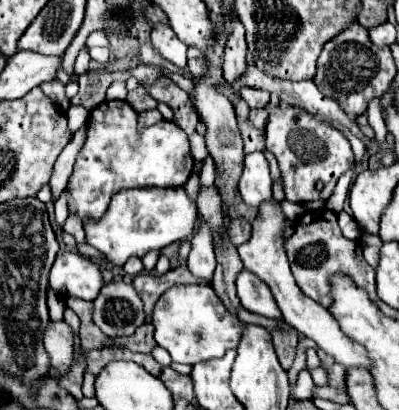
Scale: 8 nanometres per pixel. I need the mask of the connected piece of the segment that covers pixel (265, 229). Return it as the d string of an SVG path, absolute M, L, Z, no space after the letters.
M272 198L270 204L262 204L262 208L258 208L256 220L252 222L252 236L250 236L250 240L246 244L238 246L238 254L240 254L240 258L244 262L244 268L254 272L258 278L262 278L268 284L268 288L272 290L272 296L274 296L274 300L276 300L276 304L278 304L278 308L282 312L284 322L288 322L292 328L296 328L302 336L312 338L320 350L324 350L326 354L336 358L338 364L328 368L330 386L346 388L346 368L342 368L342 364L346 364L348 368L352 368L352 366L370 368L366 348L352 342L340 330L334 316L330 316L330 312L326 308L322 308L318 302L314 302L306 294L302 294L300 288L296 286L296 282L292 278L292 272L290 272L286 252L284 252L284 222L286 222L286 216L284 216L284 212L280 208L280 202L276 202Z

